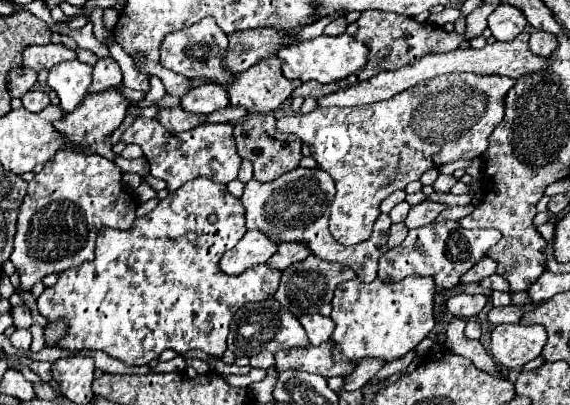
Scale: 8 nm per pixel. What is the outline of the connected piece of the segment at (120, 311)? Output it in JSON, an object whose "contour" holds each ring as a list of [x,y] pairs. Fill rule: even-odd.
{"contour":[[[199,177],[189,181],[179,191],[169,193],[145,217],[135,219],[131,229],[103,229],[97,235],[95,259],[83,263],[81,267],[59,273],[59,281],[45,289],[37,299],[39,313],[49,321],[59,317],[67,319],[69,331],[65,339],[59,341],[59,347],[71,351],[99,349],[127,365],[147,365],[165,349],[173,349],[179,355],[189,349],[201,349],[207,355],[221,357],[227,349],[229,325],[235,313],[249,303],[271,299],[281,281],[281,271],[269,267],[267,263],[247,269],[237,277],[219,269],[223,249],[231,249],[246,231],[245,207],[241,199],[233,197],[225,185],[213,183],[207,177]],[[209,215],[217,215],[217,221],[211,223]]]}

